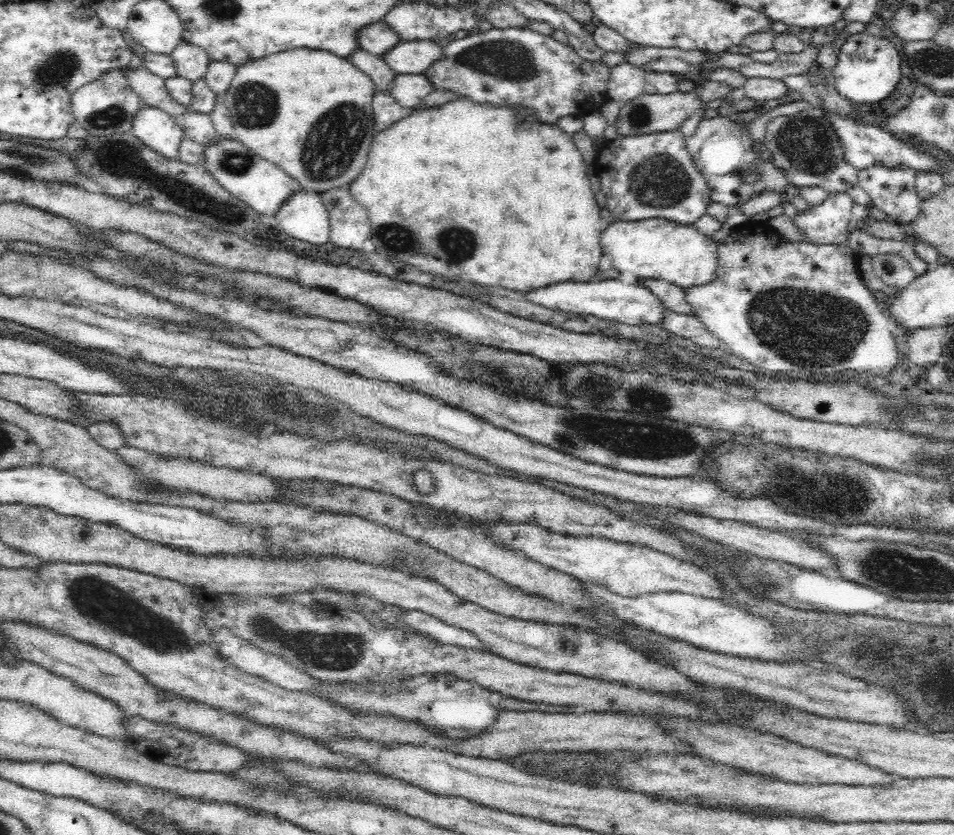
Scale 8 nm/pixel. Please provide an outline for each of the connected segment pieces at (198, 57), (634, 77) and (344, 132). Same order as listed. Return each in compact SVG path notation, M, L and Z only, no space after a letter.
M182 40L170 56L172 56L174 66L176 66L176 76L186 78L192 84L206 76L208 66L212 62L204 48L196 46L196 44L190 44L186 40Z
M624 62L610 70L608 100L628 104L640 94L646 94L646 72Z
M286 50L280 54L270 54L266 58L248 62L244 66L238 68L230 88L224 94L224 104L230 110L232 116L232 124L234 124L234 132L236 132L236 140L242 142L246 148L250 148L252 154L262 156L264 160L280 166L290 178L294 178L302 190L310 190L310 192L322 192L322 190L334 190L334 188L344 188L350 186L362 172L368 154L370 154L370 144L374 140L374 110L372 110L372 102L374 102L374 94L378 94L378 90L372 84L372 78L368 74L364 74L360 68L356 68L352 62L348 62L346 58L340 58L332 52L326 50Z

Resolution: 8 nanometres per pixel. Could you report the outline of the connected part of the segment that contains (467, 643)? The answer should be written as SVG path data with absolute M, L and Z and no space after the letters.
M402 610L400 622L404 624L404 628L410 628L414 632L422 632L440 644L460 646L460 648L470 648L470 650L482 650L482 652L490 654L490 648L486 644L482 644L472 632L456 628L456 626L448 626L446 622L434 618L432 614L424 614L418 610Z

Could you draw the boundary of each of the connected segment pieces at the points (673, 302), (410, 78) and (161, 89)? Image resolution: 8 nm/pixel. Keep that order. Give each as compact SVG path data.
M638 280L640 286L648 288L664 306L668 312L676 312L676 314L684 314L684 316L694 316L694 310L690 308L690 304L686 302L686 290L678 288L670 282L664 280Z
M398 74L394 78L394 86L390 88L390 96L404 108L418 108L422 100L426 100L434 92L434 84L428 82L426 74Z
M124 68L122 72L126 74L126 82L130 84L132 92L142 100L144 106L160 108L160 110L168 112L178 122L182 122L184 114L188 110L192 110L190 106L182 106L174 98L170 98L170 94L166 92L166 80L152 74L150 70L138 68L138 70L126 72L126 68Z

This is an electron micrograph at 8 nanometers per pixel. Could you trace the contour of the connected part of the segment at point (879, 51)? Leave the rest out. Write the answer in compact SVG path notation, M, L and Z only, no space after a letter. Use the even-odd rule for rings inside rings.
M860 32L844 38L844 46L838 52L838 62L832 70L836 92L854 104L880 104L900 84L900 54L888 38L870 36Z

